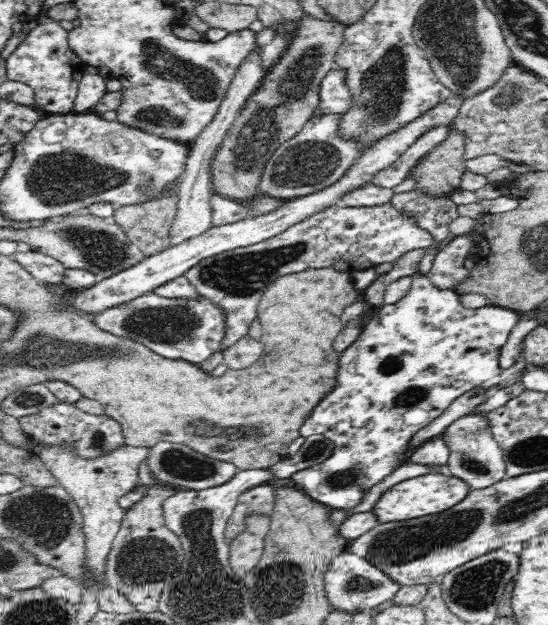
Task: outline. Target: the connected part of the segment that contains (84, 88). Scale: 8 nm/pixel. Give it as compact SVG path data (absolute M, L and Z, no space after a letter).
M87 65L78 83L78 94L73 113L83 114L93 111L99 99L108 92L105 88L105 81L106 78L99 75L98 68Z

